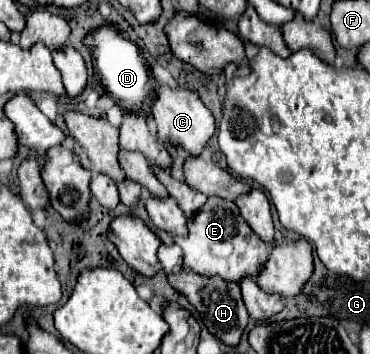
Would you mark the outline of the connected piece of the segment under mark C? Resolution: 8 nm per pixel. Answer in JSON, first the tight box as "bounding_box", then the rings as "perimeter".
{"bounding_box":[152,86,216,158],"perimeter":[[[156,86],[156,100],[152,104],[152,114],[158,126],[158,138],[166,144],[178,144],[182,146],[188,156],[192,154],[194,158],[200,156],[204,152],[204,148],[208,146],[210,138],[216,132],[216,122],[212,112],[200,102],[198,94],[192,90],[170,90],[166,86]]]}

